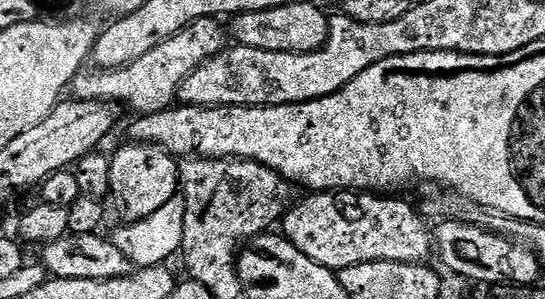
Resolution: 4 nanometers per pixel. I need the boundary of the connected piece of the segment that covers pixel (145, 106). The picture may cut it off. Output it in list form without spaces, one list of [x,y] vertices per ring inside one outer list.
[[[207,16],[186,26],[174,38],[162,42],[162,46],[154,46],[150,54],[142,54],[126,68],[106,68],[103,70],[81,70],[72,79],[70,92],[77,100],[103,100],[113,106],[129,104],[133,113],[141,116],[165,112],[173,107],[180,91],[180,84],[194,74],[198,66],[207,60],[213,60],[226,47],[226,28],[220,25],[219,19]]]

